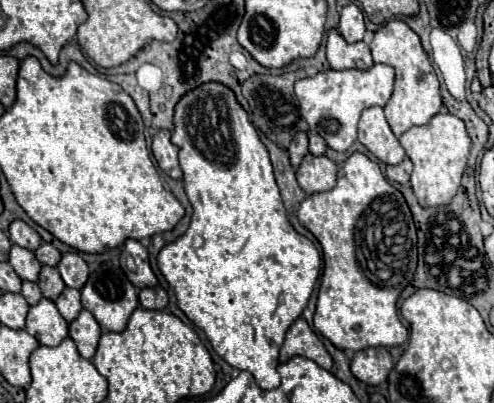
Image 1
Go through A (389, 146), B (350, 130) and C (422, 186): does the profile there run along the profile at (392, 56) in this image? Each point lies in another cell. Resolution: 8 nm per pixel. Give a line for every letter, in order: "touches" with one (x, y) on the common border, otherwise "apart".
A: touches (388, 124)
B: touches (393, 78)
C: touches (421, 124)

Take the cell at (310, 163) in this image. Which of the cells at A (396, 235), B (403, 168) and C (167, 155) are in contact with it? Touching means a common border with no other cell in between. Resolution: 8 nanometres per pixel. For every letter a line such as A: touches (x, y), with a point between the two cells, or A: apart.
A: touches (327, 189)
B: apart
C: apart

